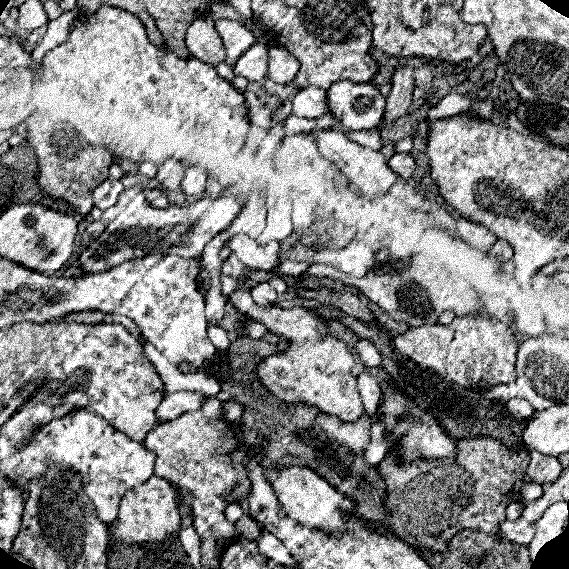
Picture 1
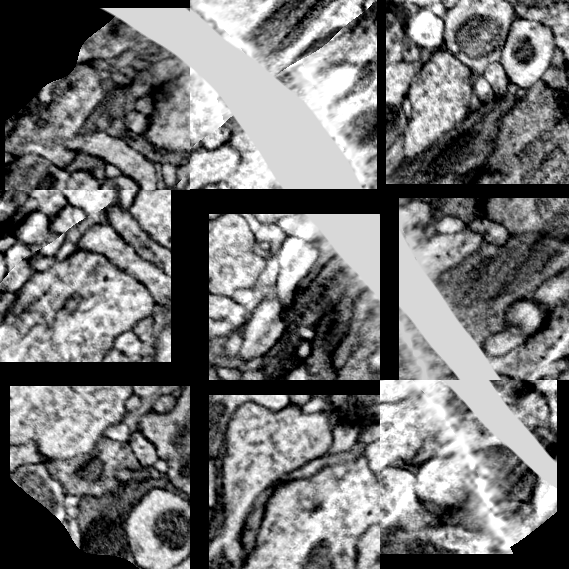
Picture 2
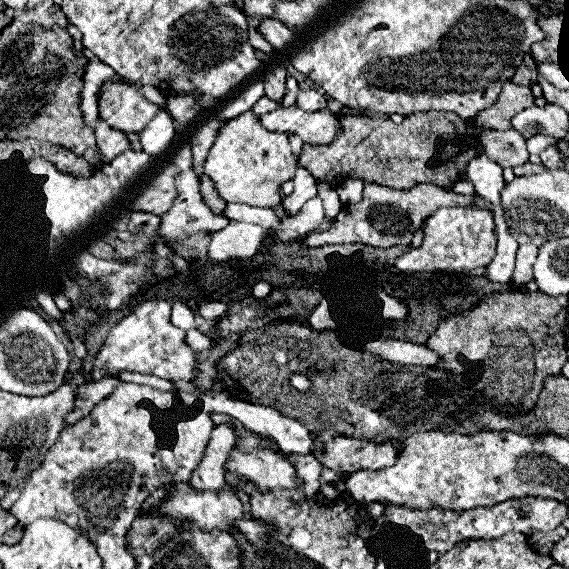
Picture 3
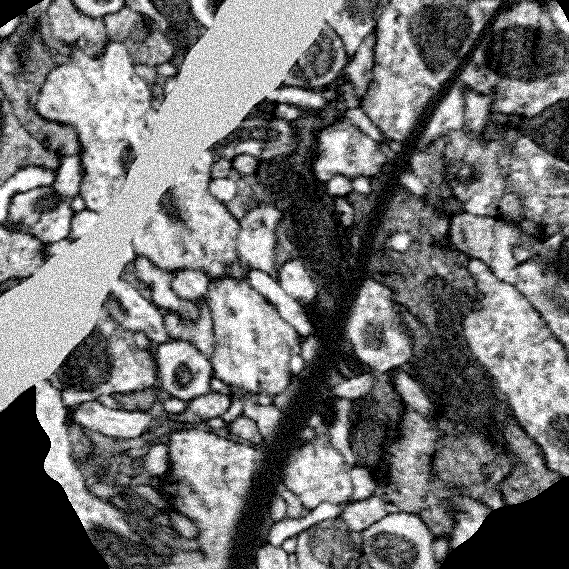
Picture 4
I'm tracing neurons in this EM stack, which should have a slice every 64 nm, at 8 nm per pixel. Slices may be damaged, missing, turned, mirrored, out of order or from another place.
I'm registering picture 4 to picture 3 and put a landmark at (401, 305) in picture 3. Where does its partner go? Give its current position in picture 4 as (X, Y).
(346, 391)

